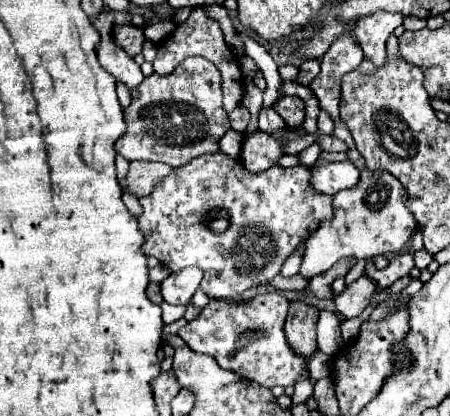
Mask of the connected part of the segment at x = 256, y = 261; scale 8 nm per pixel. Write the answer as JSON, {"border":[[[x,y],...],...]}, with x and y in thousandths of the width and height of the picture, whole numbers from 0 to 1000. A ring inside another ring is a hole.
{"border":[[[493,368],[484,373],[444,373],[422,392],[382,411],[378,425],[347,440],[338,469],[311,474],[320,512],[307,531],[311,555],[320,560],[316,608],[347,618],[378,651],[400,651],[409,642],[444,642],[453,651],[453,680],[444,695],[471,719],[533,719],[556,690],[600,680],[627,647],[627,632],[671,570],[693,531],[720,531],[738,522],[738,474],[707,464],[689,450],[689,406],[658,401],[600,401],[573,421],[547,411],[529,382],[511,382]],[[502,526],[502,550],[480,555],[476,531]]]}

